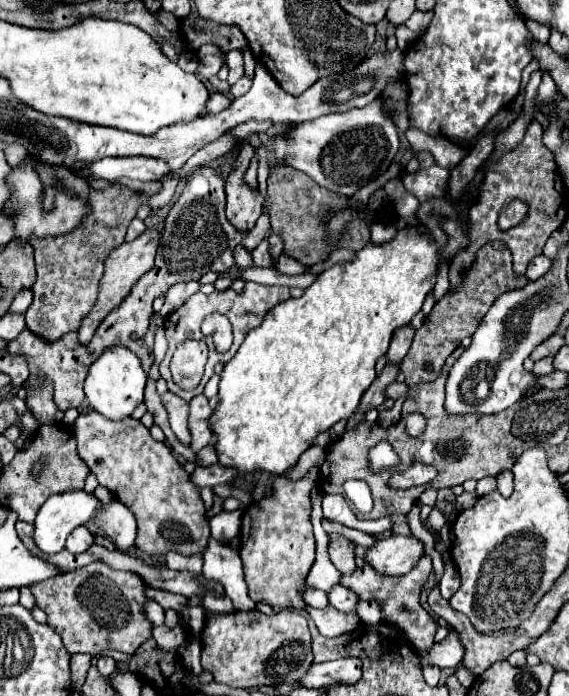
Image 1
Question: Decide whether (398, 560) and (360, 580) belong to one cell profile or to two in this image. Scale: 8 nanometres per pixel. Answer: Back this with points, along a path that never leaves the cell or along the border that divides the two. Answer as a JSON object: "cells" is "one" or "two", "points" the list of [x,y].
{"cells":"two","points":[[367,564],[371,564],[373,569],[376,569],[379,573],[401,576],[410,573],[415,567],[418,567],[419,561],[422,561],[426,554]]}

